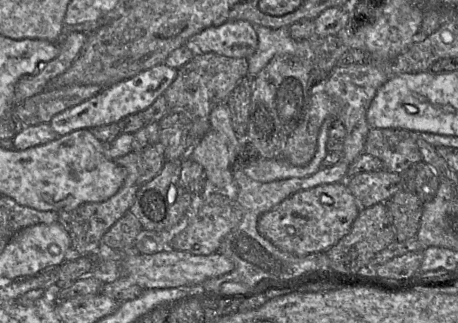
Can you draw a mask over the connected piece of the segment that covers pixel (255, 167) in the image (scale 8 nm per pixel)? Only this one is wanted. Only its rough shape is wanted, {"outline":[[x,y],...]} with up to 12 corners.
{"outline":[[328,127],[320,128],[315,155],[305,166],[283,157],[242,164],[251,179],[266,183],[311,176],[322,167]]}

